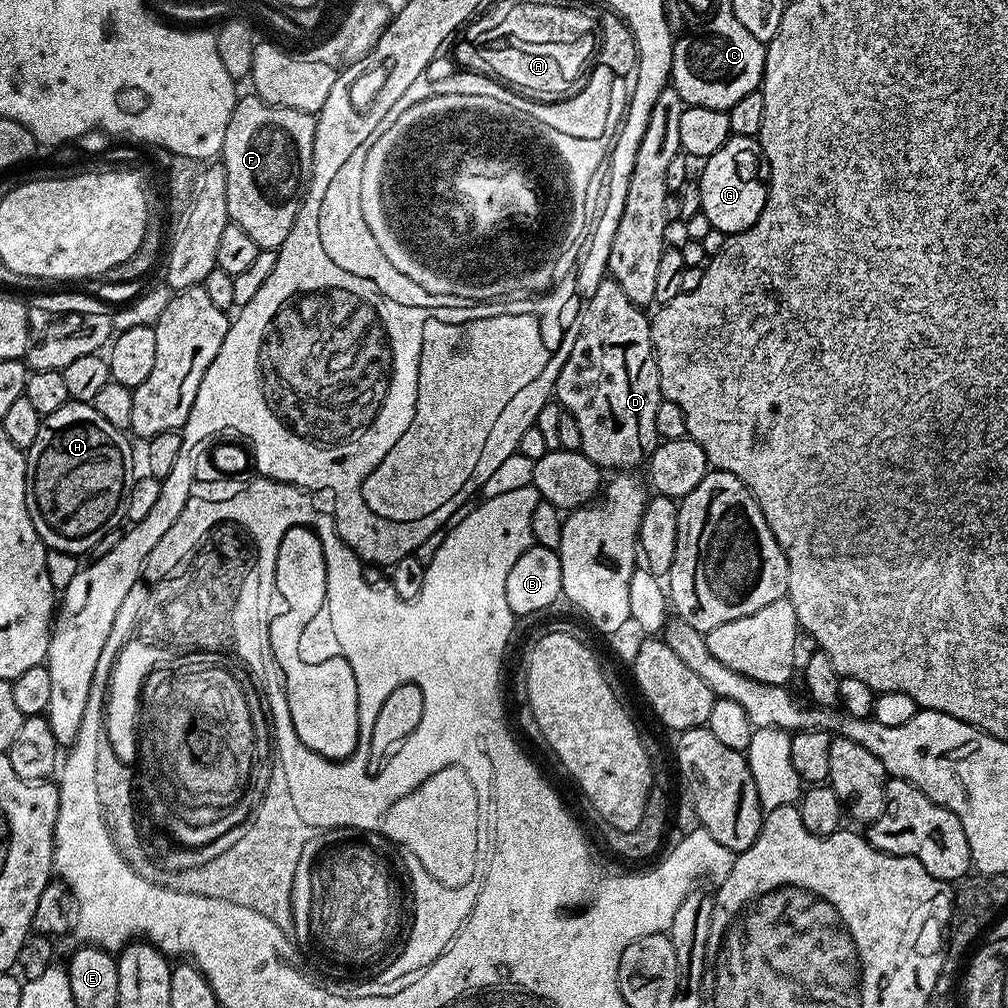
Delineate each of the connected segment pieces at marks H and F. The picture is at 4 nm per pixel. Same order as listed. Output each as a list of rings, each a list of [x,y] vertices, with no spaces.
[[[69,402],[62,406],[62,410],[54,410],[54,414],[43,417],[38,438],[34,438],[34,446],[26,450],[26,502],[34,530],[38,530],[44,545],[51,550],[88,554],[95,544],[110,534],[110,530],[125,523],[130,490],[138,479],[138,472],[132,469],[131,442],[121,429],[110,426],[110,422],[106,422],[106,418],[94,410],[91,402]]]
[[[255,94],[247,95],[237,99],[230,114],[230,126],[226,126],[222,163],[226,170],[228,218],[231,223],[242,226],[242,230],[254,238],[260,249],[279,250],[282,242],[286,242],[286,234],[290,234],[290,226],[294,226],[300,209],[302,189],[308,173],[312,171],[316,117],[311,112],[267,104]]]

